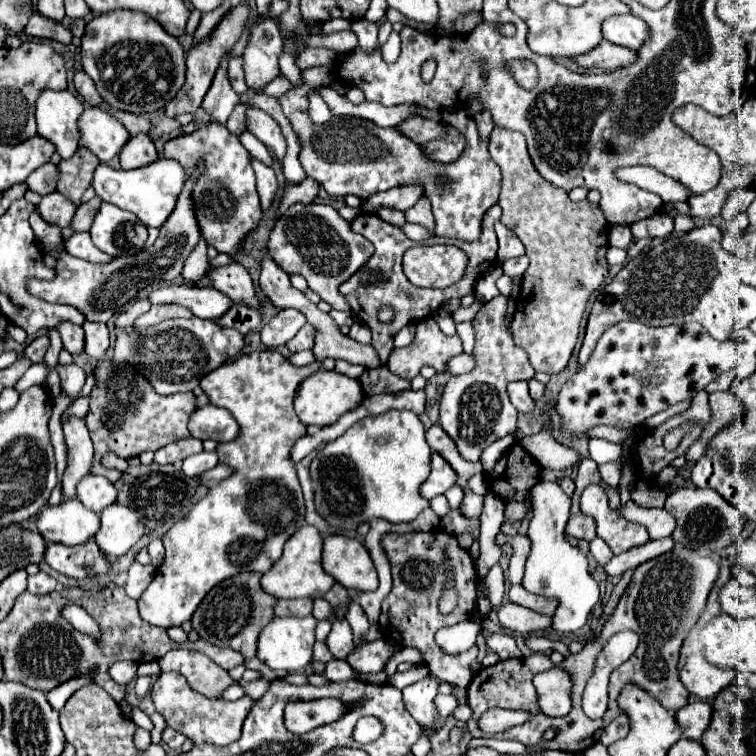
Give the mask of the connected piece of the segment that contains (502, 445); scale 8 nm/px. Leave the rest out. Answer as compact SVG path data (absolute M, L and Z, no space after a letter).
M510 433L508 437L504 437L504 439L492 443L490 447L486 447L484 453L482 453L482 459L480 459L482 465L484 465L484 469L492 469L494 463L496 463L496 459L500 459L500 455L502 455L504 451L508 451L508 449L514 445L514 441L516 441L516 437Z

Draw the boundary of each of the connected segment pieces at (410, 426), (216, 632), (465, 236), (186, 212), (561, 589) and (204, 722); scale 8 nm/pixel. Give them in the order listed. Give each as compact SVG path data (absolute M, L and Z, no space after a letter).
M388 411L380 417L366 417L354 423L342 437L328 443L312 461L310 473L316 487L316 509L320 515L332 525L342 531L356 529L360 523L370 521L374 517L388 519L390 523L412 521L430 501L422 499L418 489L426 481L430 473L430 447L424 439L424 425L418 415L410 411Z
M238 573L218 583L202 599L196 613L192 615L192 627L204 641L212 645L230 647L230 649L240 651L244 657L254 657L258 633L274 617L272 613L274 603L276 603L276 597L264 593L264 589L260 587L258 573Z
M312 67L302 71L302 83L292 85L288 93L278 97L284 115L290 119L300 137L300 163L308 177L316 179L332 197L358 195L368 199L378 191L388 191L402 185L420 185L424 197L432 203L436 219L436 235L462 241L476 241L482 229L484 213L498 203L500 167L488 153L488 143L481 143L476 121L463 106L444 109L443 122L464 135L466 153L454 163L434 163L422 155L422 145L400 137L396 127L378 127L362 117L334 117L330 123L314 123L308 115L308 91L334 81L334 67Z
M194 179L184 183L184 189L176 201L176 209L168 217L168 221L160 227L160 235L156 243L138 255L132 257L118 257L108 263L90 263L84 259L76 259L66 251L60 251L56 277L54 281L30 281L28 291L48 303L64 303L80 309L88 321L102 321L106 323L120 307L124 307L128 301L132 301L138 291L150 287L152 283L170 283L180 277L180 271L184 267L184 261L192 253L192 249L200 241L200 229L194 217L190 193L192 193Z
M540 481L530 491L530 505L532 505L532 521L528 525L526 537L530 539L532 545L526 559L522 585L528 593L546 599L558 599L558 607L552 615L552 629L558 633L574 633L586 625L592 607L600 599L600 591L598 583L588 571L586 555L578 547L574 547L564 533L570 513L570 499L564 495L558 483Z
M162 673L158 681L152 685L152 697L156 711L164 715L166 723L178 733L186 735L194 745L230 745L240 739L240 729L244 725L244 717L248 717L254 699L242 697L238 701L226 699L206 699L192 691L186 679L180 673Z

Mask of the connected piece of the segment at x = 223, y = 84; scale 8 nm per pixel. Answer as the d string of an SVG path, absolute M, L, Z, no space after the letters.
M230 51L224 53L220 67L212 79L212 85L204 97L202 107L212 115L214 121L218 123L226 123L226 119L230 117L232 109L240 103L240 95L232 89L230 79L228 79L228 61L230 61Z

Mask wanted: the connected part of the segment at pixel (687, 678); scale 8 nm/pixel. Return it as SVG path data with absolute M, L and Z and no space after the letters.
M702 655L688 657L684 667L680 667L682 685L702 699L714 699L724 687L730 685L734 675L736 671L720 669L708 663Z

